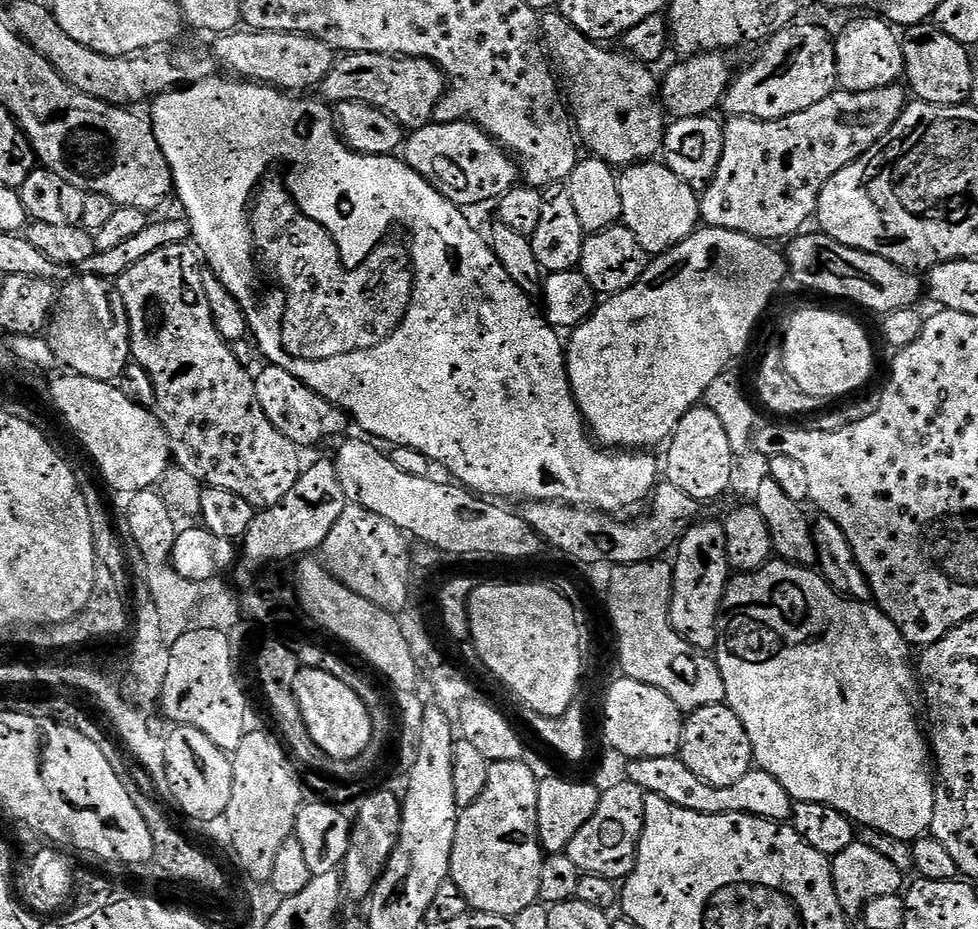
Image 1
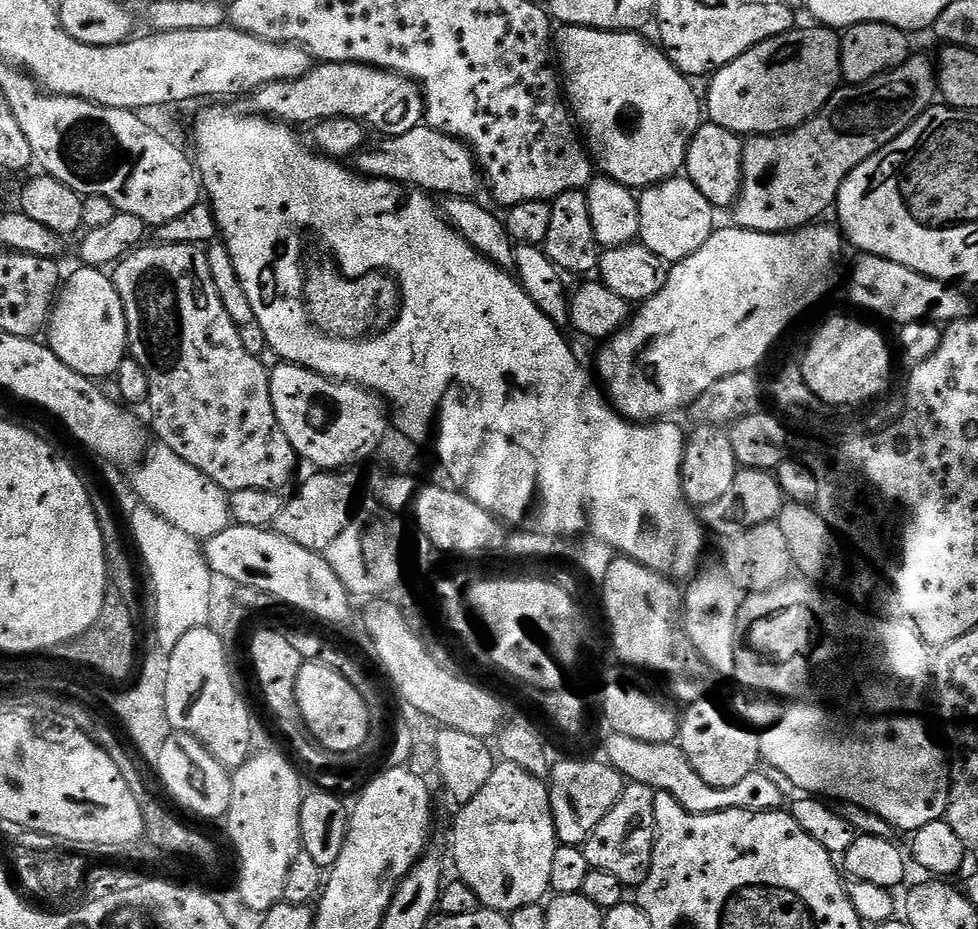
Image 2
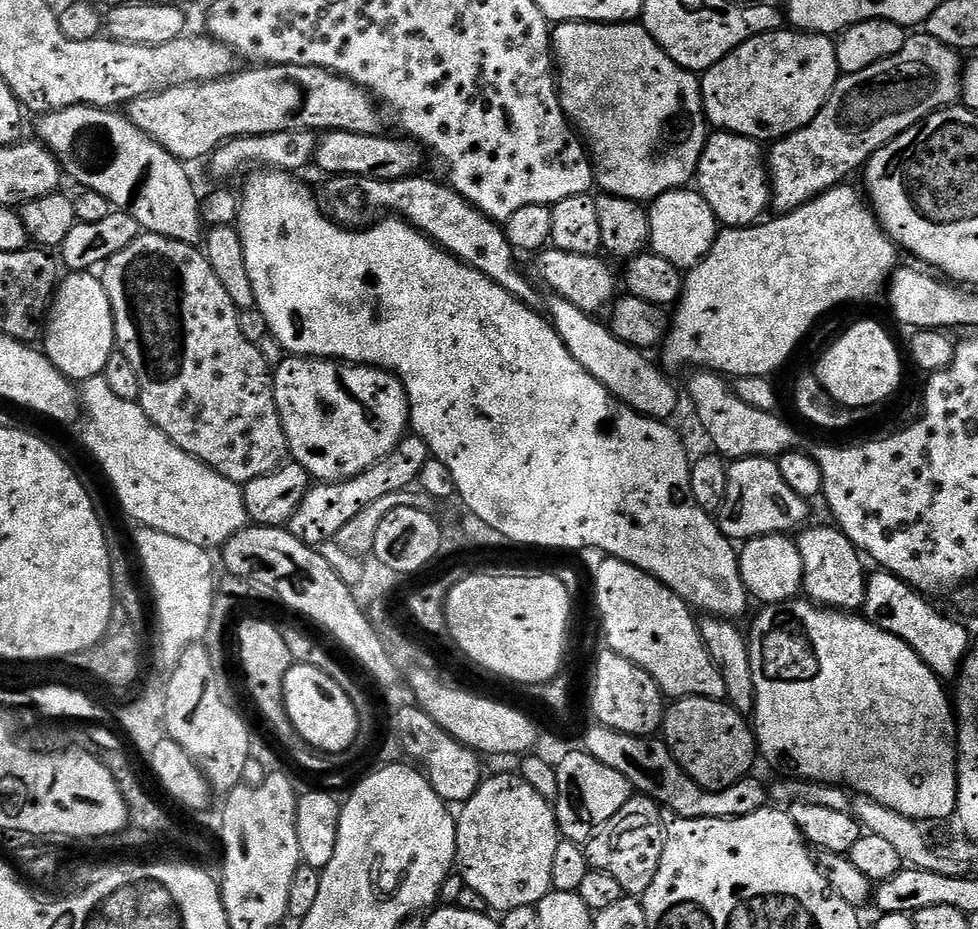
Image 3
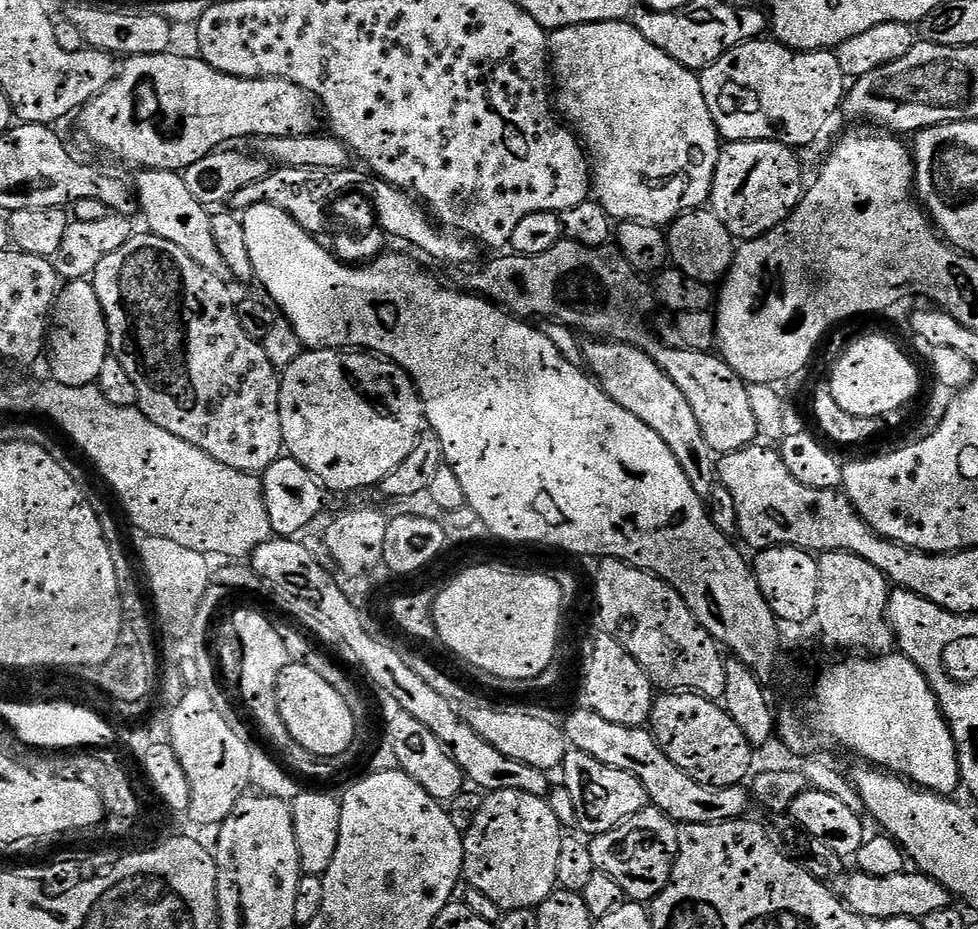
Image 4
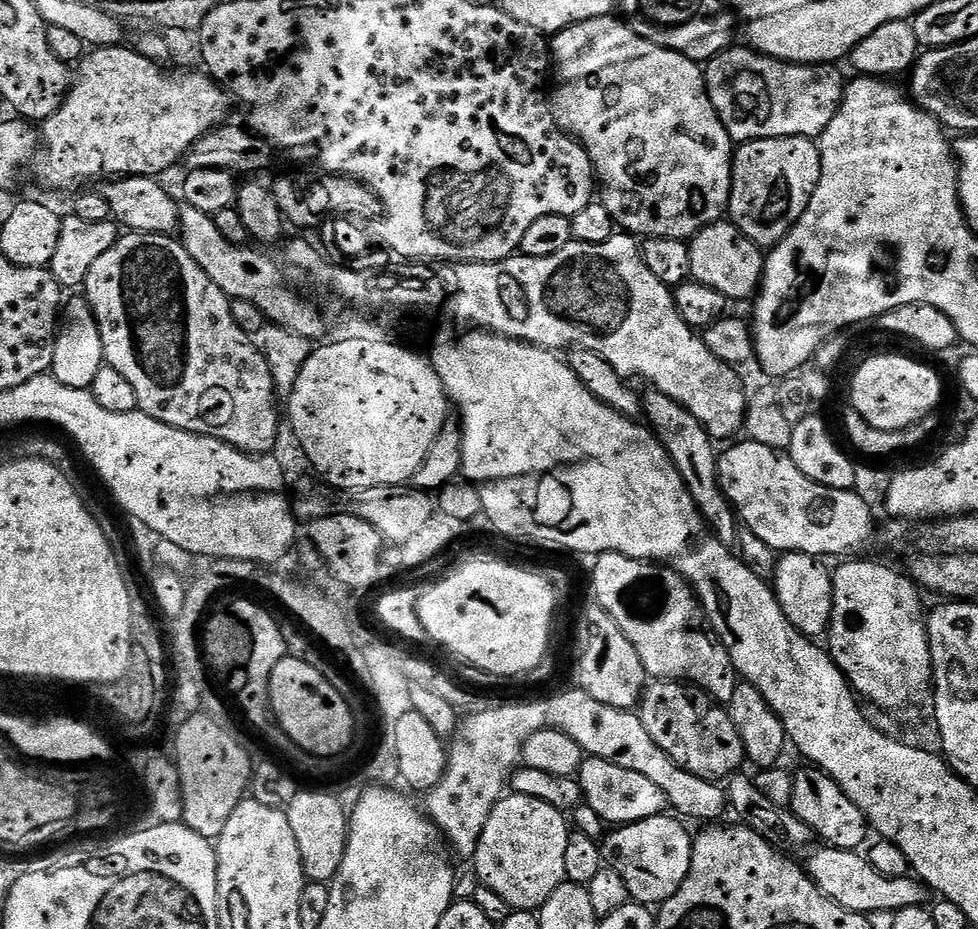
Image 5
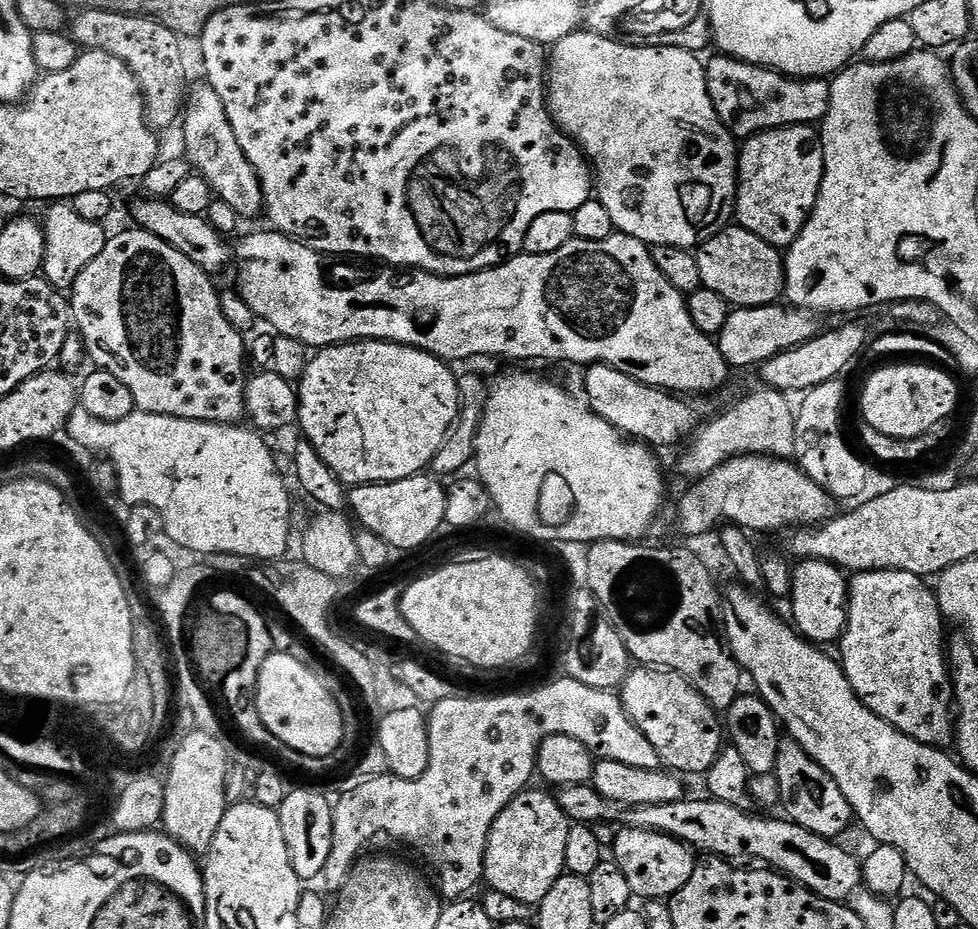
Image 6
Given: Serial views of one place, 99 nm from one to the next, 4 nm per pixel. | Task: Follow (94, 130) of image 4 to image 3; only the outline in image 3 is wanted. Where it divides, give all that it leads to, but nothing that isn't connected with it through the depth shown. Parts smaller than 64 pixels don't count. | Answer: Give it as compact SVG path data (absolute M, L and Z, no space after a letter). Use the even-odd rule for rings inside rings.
M285 64L252 66L247 70L249 72L238 72L225 80L215 80L209 84L181 85L153 96L144 96L127 105L126 115L133 126L181 162L200 159L203 161L211 157L220 145L227 144L229 140L235 140L238 136L265 136L292 130L317 134L353 132L374 136L381 131L381 109L374 103L373 97L364 88L357 87L344 77L320 68Z

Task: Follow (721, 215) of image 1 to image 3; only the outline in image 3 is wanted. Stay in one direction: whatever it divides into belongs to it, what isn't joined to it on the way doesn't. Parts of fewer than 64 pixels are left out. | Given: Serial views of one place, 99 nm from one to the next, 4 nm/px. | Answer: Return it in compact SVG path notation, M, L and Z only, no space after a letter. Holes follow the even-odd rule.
M927 34L909 35L899 56L878 62L858 74L841 75L837 80L830 98L822 110L802 130L775 141L766 156L766 167L770 173L772 199L770 201L777 213L793 212L808 201L816 199L831 188L849 179L848 175L857 168L863 169L872 155L880 148L886 147L896 136L939 112L941 108L951 108L962 96L961 53L954 48L947 48Z

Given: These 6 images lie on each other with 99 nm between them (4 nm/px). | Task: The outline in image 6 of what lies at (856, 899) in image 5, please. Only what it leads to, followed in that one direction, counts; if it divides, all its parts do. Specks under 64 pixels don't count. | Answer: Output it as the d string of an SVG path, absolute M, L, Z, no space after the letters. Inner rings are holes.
M685 798L677 804L643 804L641 808L624 808L623 823L629 828L665 832L700 854L727 858L732 862L739 861L736 860L739 856L753 856L764 863L761 865L787 876L824 900L848 902L861 891L864 883L861 861L855 860L846 849L839 848L839 843L822 838L787 818L763 820L760 816L751 816L751 811L743 808L735 808L711 798L703 799Z

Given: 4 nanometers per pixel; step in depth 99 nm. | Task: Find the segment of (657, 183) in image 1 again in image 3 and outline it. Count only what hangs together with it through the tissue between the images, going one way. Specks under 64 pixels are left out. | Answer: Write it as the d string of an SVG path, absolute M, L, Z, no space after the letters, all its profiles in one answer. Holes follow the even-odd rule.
M699 191L668 192L651 201L648 208L648 243L651 251L666 258L675 268L691 270L710 254L718 235L714 210L700 197Z

